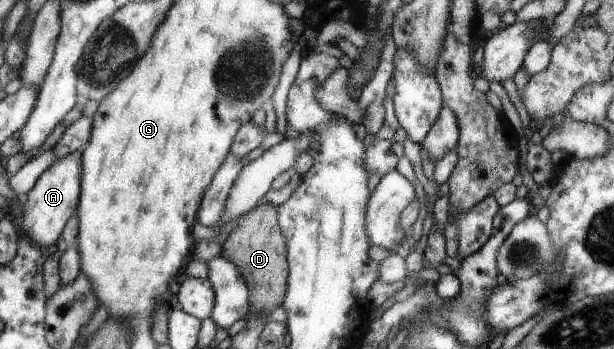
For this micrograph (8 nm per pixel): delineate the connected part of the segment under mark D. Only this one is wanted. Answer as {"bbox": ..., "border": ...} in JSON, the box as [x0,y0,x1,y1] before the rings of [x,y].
{"bbox":[220,204,287,313],"border":[[[259,204],[237,220],[236,226],[222,243],[220,256],[231,260],[247,283],[252,310],[248,313],[256,313],[255,310],[270,310],[274,304],[282,304],[283,296],[287,290],[287,239],[279,227],[278,216],[278,208],[273,204]]]}

